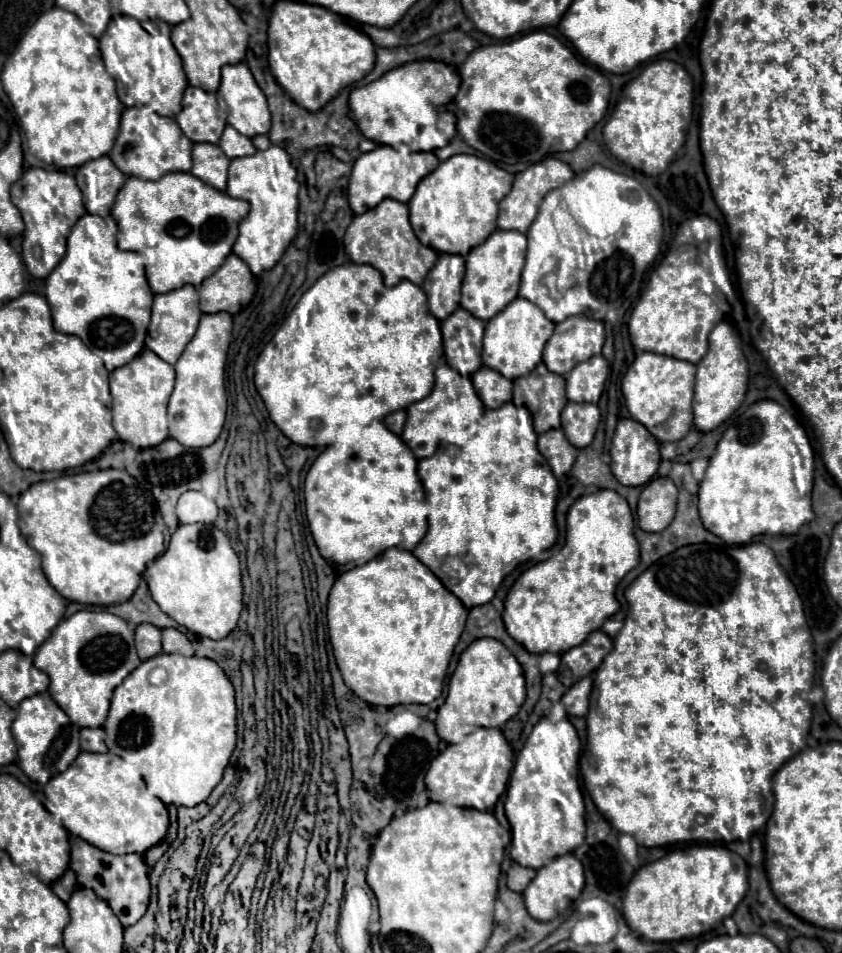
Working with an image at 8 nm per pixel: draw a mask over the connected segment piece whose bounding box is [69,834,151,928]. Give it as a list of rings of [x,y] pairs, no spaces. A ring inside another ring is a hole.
[[[69,836],[71,844],[71,870],[77,876],[77,882],[85,888],[95,890],[99,900],[105,900],[121,924],[133,926],[149,906],[149,878],[147,878],[147,864],[141,854],[109,854],[91,844],[87,844],[79,836]]]

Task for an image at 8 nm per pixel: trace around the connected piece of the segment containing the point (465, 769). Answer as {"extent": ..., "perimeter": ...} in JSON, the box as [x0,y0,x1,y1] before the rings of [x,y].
{"extent":[425,726,513,810],"perimeter":[[[503,726],[471,728],[471,732],[459,738],[457,744],[447,744],[425,774],[429,798],[435,802],[451,802],[463,808],[493,810],[495,802],[507,788],[509,772],[513,768],[513,750],[507,744],[501,728]]]}

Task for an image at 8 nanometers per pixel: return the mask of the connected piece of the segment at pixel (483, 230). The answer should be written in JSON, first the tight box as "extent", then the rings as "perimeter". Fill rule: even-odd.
{"extent":[407,154,513,256],"perimeter":[[[455,154],[441,162],[435,172],[419,182],[407,204],[411,212],[411,226],[419,242],[435,252],[467,256],[471,248],[483,244],[497,228],[499,202],[509,194],[511,184],[513,176],[509,172],[479,156]]]}

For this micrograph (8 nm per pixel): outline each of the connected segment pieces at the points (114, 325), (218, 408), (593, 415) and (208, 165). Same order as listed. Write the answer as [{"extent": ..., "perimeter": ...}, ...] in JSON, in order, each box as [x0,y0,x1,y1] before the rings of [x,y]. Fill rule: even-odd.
[{"extent":[45,212,155,372],"perimeter":[[[87,212],[71,228],[67,254],[49,274],[45,284],[55,330],[79,336],[83,344],[105,362],[109,372],[125,366],[143,350],[153,304],[145,266],[153,264],[155,256],[145,256],[135,250],[119,250],[117,232],[119,226],[111,214],[103,218]]]},{"extent":[169,314,231,448],"perimeter":[[[203,314],[199,328],[175,364],[177,380],[169,400],[169,436],[187,448],[211,446],[225,424],[225,362],[231,342],[231,314]]]},{"extent":[561,402,601,448],"perimeter":[[[569,402],[561,414],[561,428],[575,448],[585,448],[593,440],[599,420],[601,412],[595,404]]]},{"extent":[191,144,229,190],"perimeter":[[[195,144],[193,146],[193,168],[191,174],[207,182],[217,190],[227,188],[227,168],[229,158],[217,144]]]}]

